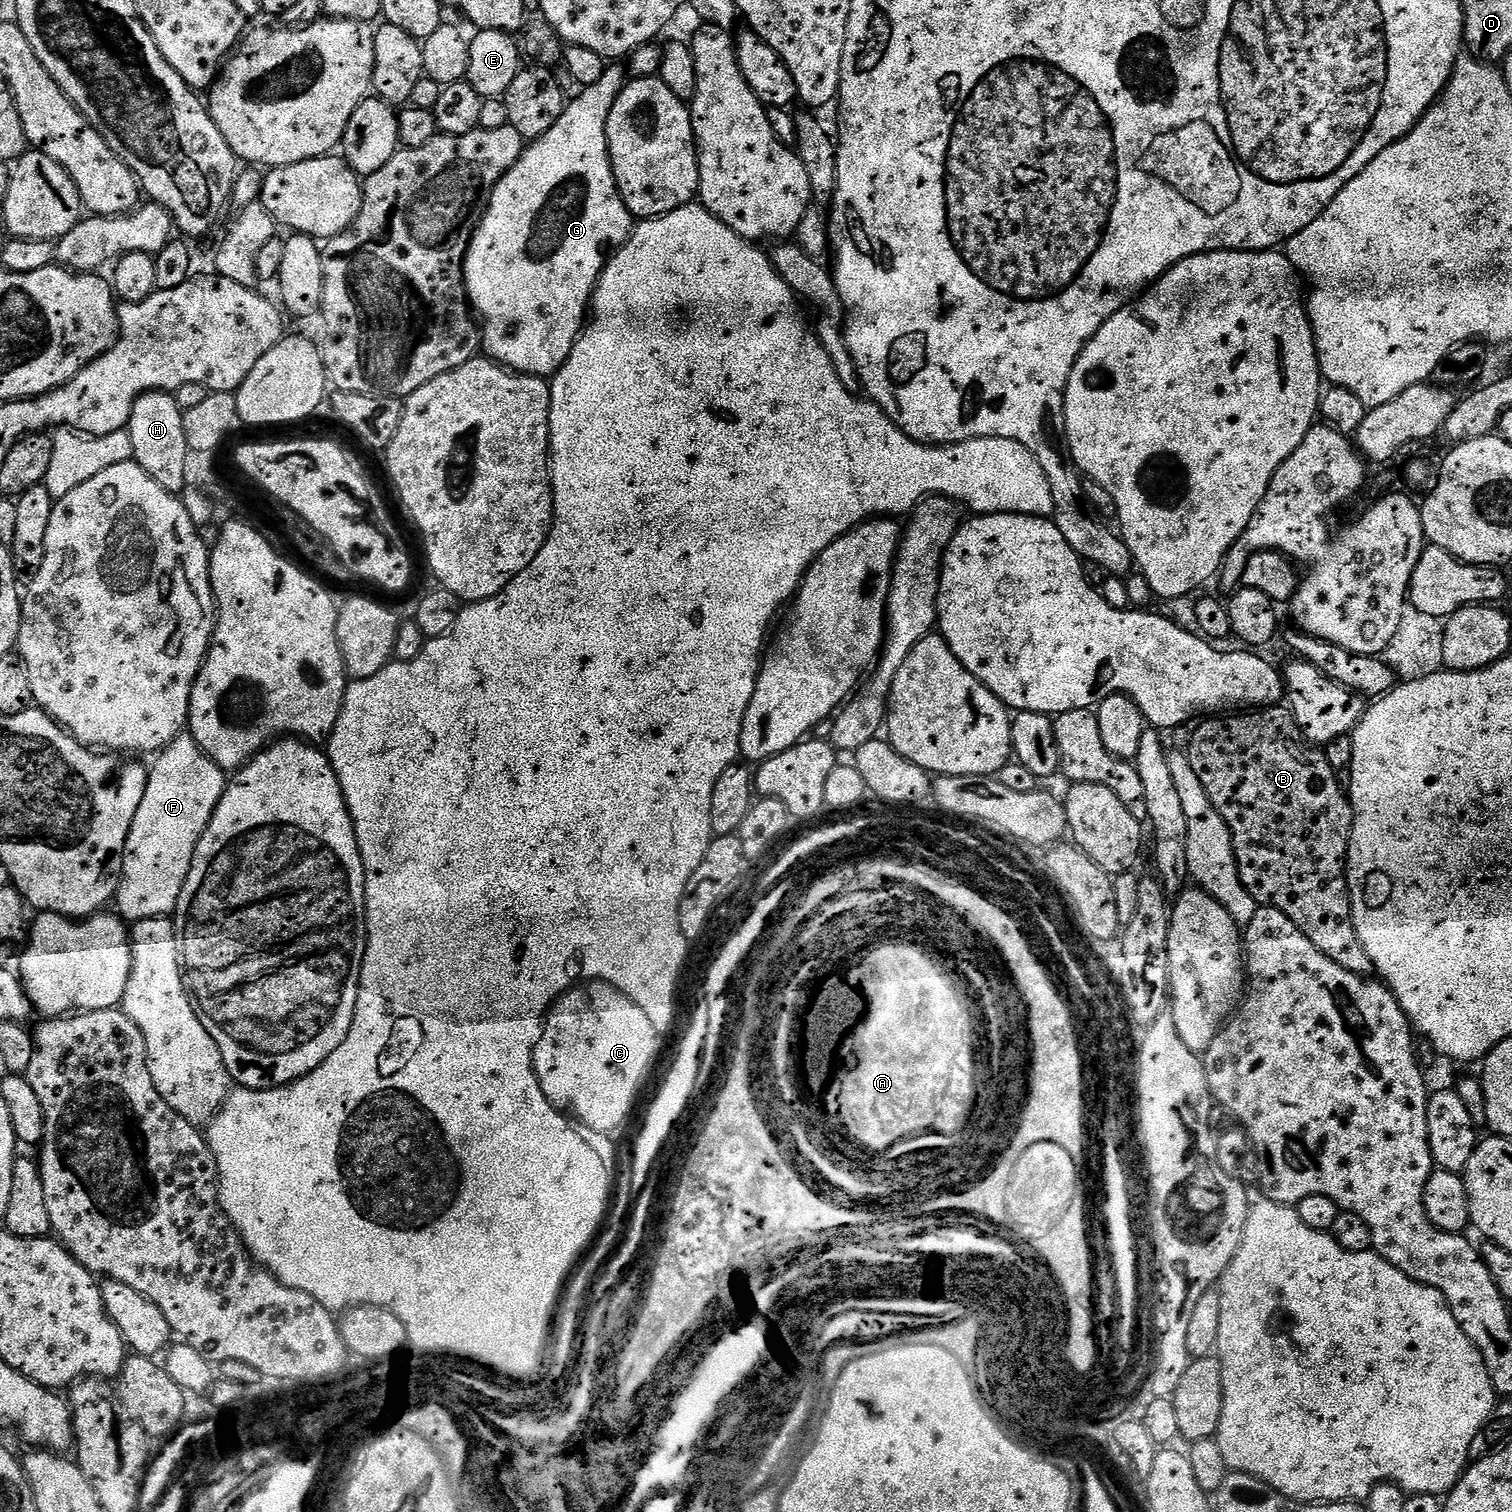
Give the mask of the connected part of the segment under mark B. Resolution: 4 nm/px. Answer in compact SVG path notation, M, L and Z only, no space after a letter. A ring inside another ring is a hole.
M1252 710L1247 714L1224 714L1197 723L1186 755L1210 802L1229 827L1242 886L1260 906L1277 908L1286 914L1320 952L1331 953L1332 946L1342 946L1355 937L1347 874L1352 805L1345 789L1344 792L1340 789L1340 780L1331 762L1320 753L1323 751L1284 736L1287 726L1264 714Z

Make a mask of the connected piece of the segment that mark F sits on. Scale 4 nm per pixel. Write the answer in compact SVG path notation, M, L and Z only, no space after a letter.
M181 734L171 740L155 760L156 765L151 765L148 773L146 794L134 814L134 822L128 831L128 841L124 843L122 871L118 876L114 897L114 904L120 907L119 915L128 922L168 918L173 915L172 911L177 911L196 847L202 834L208 829L208 823L212 821L226 787L225 769L219 768L190 734Z

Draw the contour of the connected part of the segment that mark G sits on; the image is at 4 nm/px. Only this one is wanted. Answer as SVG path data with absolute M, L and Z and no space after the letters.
M608 66L608 69L605 70L604 74L596 81L593 82L592 85L589 86L588 89L585 90L584 93L581 94L580 97L577 98L576 101L569 103L567 107L565 107L564 112L558 118L558 122L556 125L550 129L547 134L540 137L538 140L533 140L531 143L525 147L524 151L520 154L520 160L514 165L514 167L507 172L498 183L496 183L496 189L492 192L492 198L488 201L488 207L484 209L484 219L480 221L478 227L476 227L476 233L472 235L472 243L468 246L468 258L464 262L464 283L466 285L467 295L470 297L471 303L474 305L475 311L479 313L481 312L484 315L484 324L482 320L482 348L485 353L491 359L495 360L496 363L504 365L506 368L511 368L514 372L523 372L525 376L542 376L545 378L551 378L556 375L557 372L560 371L560 368L568 361L570 358L570 354L572 353L572 347L576 345L576 341L580 339L582 335L582 329L586 324L586 313L590 308L590 301L596 291L596 281L599 280L601 272L604 270L604 265L606 263L606 255L604 256L604 251L609 249L615 250L620 247L621 244L625 244L628 241L628 237L632 234L632 229L634 227L634 217L631 212L628 211L628 208L624 204L623 198L620 196L620 190L616 187L616 175L612 172L612 159L608 156L608 115L610 114L610 110L614 106L614 102L616 101L616 95L618 95L622 89L624 89L626 83L626 72L625 69L620 66Z

